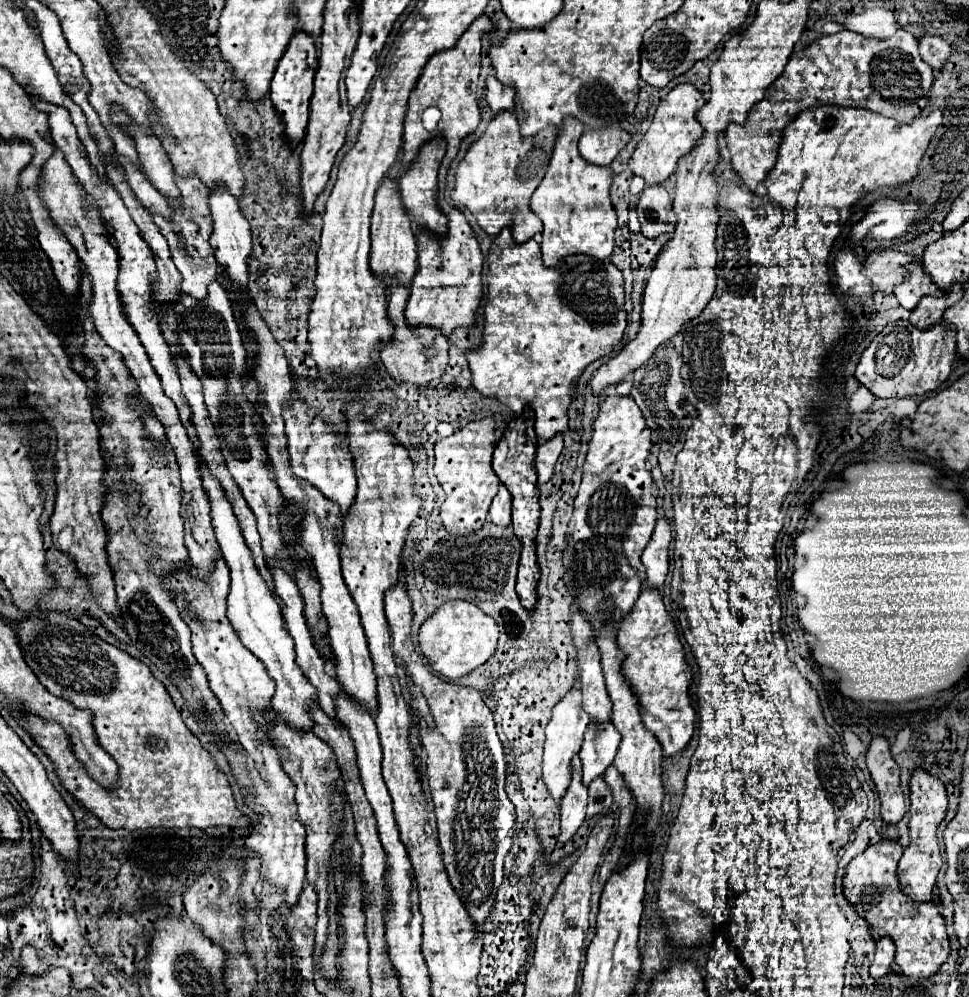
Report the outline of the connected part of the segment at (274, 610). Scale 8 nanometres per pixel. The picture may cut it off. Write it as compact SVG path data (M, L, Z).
M204 459L200 463L200 479L204 481L204 491L210 499L212 507L212 529L216 531L216 539L220 543L222 555L230 567L230 593L228 593L228 619L234 625L236 633L240 635L240 641L244 643L246 649L250 649L268 669L268 675L276 681L276 693L272 697L272 707L274 711L284 717L288 727L308 727L312 731L312 719L308 719L308 703L316 703L318 695L316 689L304 679L300 667L294 661L294 643L292 637L288 635L282 619L282 609L274 601L272 591L256 571L256 565L252 563L252 553L248 551L238 519L232 511L232 505L228 503L228 497L224 495L224 489L212 475L208 475L208 467L204 467Z

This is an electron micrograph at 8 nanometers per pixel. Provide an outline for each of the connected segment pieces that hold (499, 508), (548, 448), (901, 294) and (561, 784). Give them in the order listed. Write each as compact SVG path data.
M500 485L490 505L490 521L494 525L510 525L510 507L512 507L512 497L508 495L508 489Z
M556 435L552 437L550 441L538 445L538 451L536 451L536 473L538 473L538 483L548 483L552 473L554 473L554 465L562 453L562 435Z
M910 263L910 265L906 265L906 269L908 269L906 281L902 283L900 291L894 291L896 299L900 301L900 305L904 309L912 311L920 303L920 299L926 295L932 295L932 297L944 295L944 291L930 281L930 277L924 273L920 263Z
M574 683L566 697L554 707L552 719L546 725L546 745L544 745L544 783L552 795L552 799L560 801L570 783L570 761L580 751L584 731L590 719L588 713L580 707L580 683Z

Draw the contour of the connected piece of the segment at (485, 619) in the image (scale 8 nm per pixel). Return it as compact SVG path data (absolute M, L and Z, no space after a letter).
M468 601L444 603L422 627L420 627L420 649L428 657L434 671L444 677L458 679L484 665L494 653L498 643L498 625L482 609Z

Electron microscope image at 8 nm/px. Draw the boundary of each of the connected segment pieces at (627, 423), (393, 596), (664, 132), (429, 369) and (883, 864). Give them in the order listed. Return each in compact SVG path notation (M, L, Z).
M608 395L600 403L600 413L594 421L592 439L588 445L588 455L584 461L584 477L574 501L574 517L570 521L568 533L568 549L564 553L566 567L566 583L574 595L574 603L584 609L592 617L594 627L598 627L598 605L602 601L612 601L616 609L632 611L636 599L640 597L642 583L646 579L644 565L640 555L652 535L652 527L656 527L656 497L658 487L646 469L646 457L652 447L652 431L646 425L642 411L636 407L632 397Z
M398 581L396 587L388 589L388 595L384 595L384 603L398 665L402 665L412 681L422 687L422 693L436 721L436 727L432 731L422 725L420 739L428 755L426 777L434 801L438 841L442 847L448 879L476 925L482 927L494 905L496 889L502 883L504 857L512 847L512 837L516 831L516 811L504 791L504 749L498 739L492 713L484 703L480 691L446 683L430 673L430 669L420 659L412 659L412 655L416 655L414 647L410 647L410 623L414 613L410 595L402 581Z
M678 85L674 87L668 97L656 107L656 115L652 119L650 129L646 135L638 141L636 151L630 157L630 171L634 175L640 175L646 179L646 185L658 185L664 183L678 165L678 159L684 157L702 137L702 125L696 121L696 111L704 105L702 93L692 85Z
M392 283L390 285L390 299L388 299L388 315L394 323L394 335L392 343L386 343L380 349L380 359L386 367L386 371L398 379L398 381L408 381L414 385L426 385L432 379L440 377L448 365L448 337L434 327L408 327L404 319L404 309L406 309L406 299L410 295L410 287L404 283Z
M880 841L878 845L868 847L864 853L860 853L858 857L854 857L846 869L844 875L844 897L848 899L848 903L852 903L856 907L856 913L868 923L868 927L874 931L874 939L880 937L890 937L896 945L896 961L900 971L906 977L914 977L914 979L928 979L932 975L938 973L938 969L942 967L942 963L948 959L950 955L950 941L948 941L948 933L944 927L944 917L938 913L936 903L914 903L912 899L908 899L908 895L904 895L902 891L894 889L894 875L896 875L896 867L898 861L902 857L902 847L898 841Z

